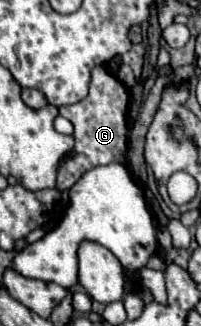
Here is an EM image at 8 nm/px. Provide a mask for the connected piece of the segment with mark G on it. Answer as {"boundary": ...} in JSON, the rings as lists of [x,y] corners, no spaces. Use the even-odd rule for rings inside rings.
{"boundary":[[[94,67],[92,69],[92,79],[90,79],[90,93],[86,99],[78,101],[76,105],[64,105],[60,107],[60,115],[66,117],[74,125],[74,155],[64,161],[57,170],[56,187],[60,191],[70,189],[86,171],[98,167],[98,165],[108,165],[114,161],[124,161],[126,155],[126,105],[128,105],[128,89],[124,83],[114,79],[112,75],[106,73],[104,67]]]}

